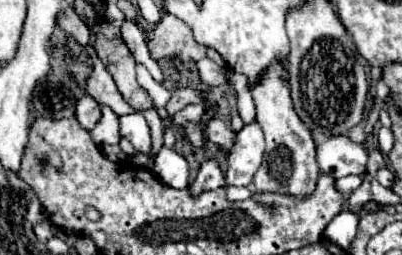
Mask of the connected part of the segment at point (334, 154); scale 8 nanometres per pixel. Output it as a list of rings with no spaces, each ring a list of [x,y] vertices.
[[[332,136],[316,146],[320,170],[330,176],[364,174],[368,152],[346,136]]]

